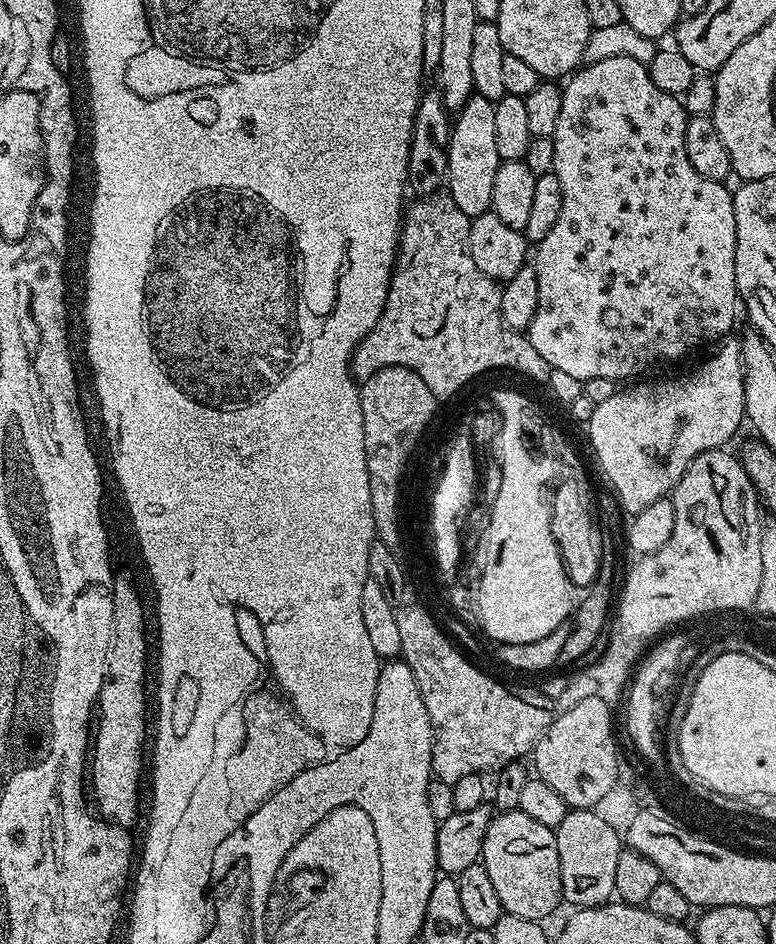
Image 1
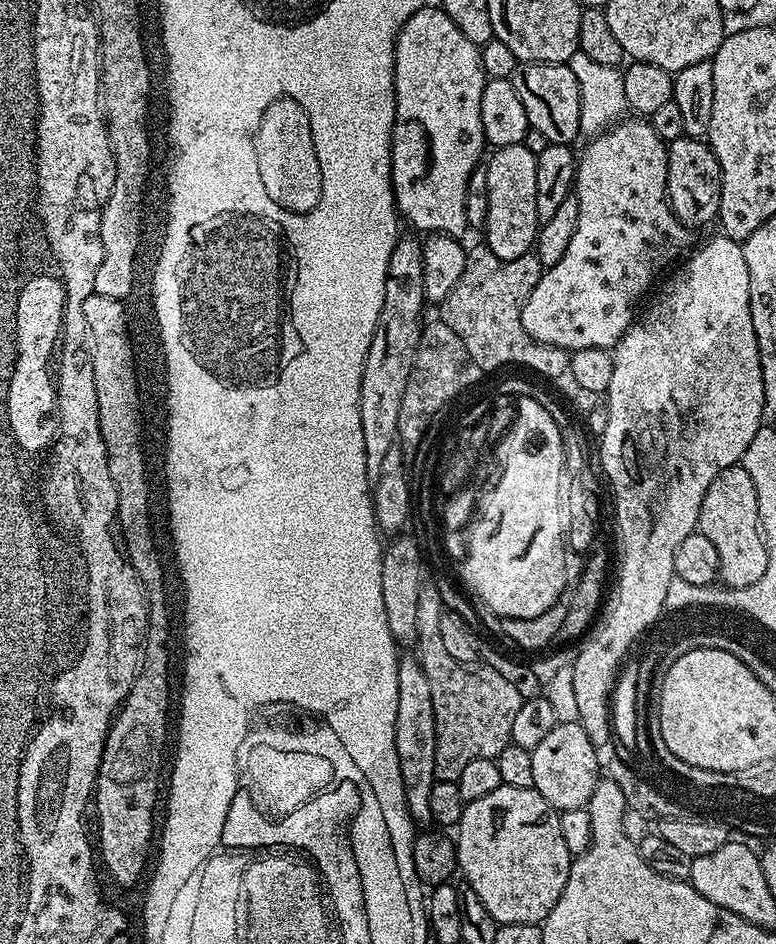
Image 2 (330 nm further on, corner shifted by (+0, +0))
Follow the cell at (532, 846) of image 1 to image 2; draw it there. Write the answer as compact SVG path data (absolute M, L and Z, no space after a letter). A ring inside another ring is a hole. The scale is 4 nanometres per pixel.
M501 784L498 790L486 794L486 798L465 803L460 823L454 829L458 872L461 877L464 875L463 883L468 884L474 894L478 894L478 898L482 898L482 906L490 910L497 925L543 925L550 910L554 910L566 886L566 878L574 859L566 848L559 822L557 809L549 806L546 798L542 798L542 794L538 794L535 788Z

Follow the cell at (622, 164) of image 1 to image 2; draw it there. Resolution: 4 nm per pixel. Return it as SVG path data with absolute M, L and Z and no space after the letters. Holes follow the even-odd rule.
M621 119L619 122L613 124L611 128L605 130L605 132L591 137L587 141L588 145L585 146L584 153L582 151L579 153L576 161L576 179L574 181L574 195L578 198L578 226L574 226L574 238L570 238L570 246L566 246L566 254L562 254L562 262L558 262L553 268L547 269L541 275L540 281L534 286L532 293L528 295L528 302L522 310L522 326L526 330L526 334L530 334L534 339L543 344L566 348L569 353L586 350L587 348L615 349L617 342L624 337L626 330L632 324L634 313L637 311L636 303L643 298L644 291L652 283L654 283L653 285L657 283L656 275L671 260L678 259L677 261L679 261L693 247L693 233L685 224L678 222L678 218L668 201L667 143L662 138L658 138L658 134L654 134L654 126L647 119L628 119Z

